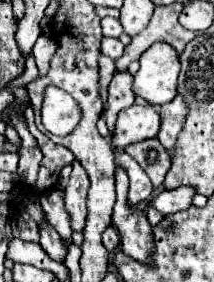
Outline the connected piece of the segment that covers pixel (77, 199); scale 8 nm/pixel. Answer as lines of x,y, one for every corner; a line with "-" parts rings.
73,160
73,174
69,180
69,186
65,188
65,208
71,214
71,226
77,232
83,232
85,218
87,218
87,190
89,190
89,176
85,174
85,168

